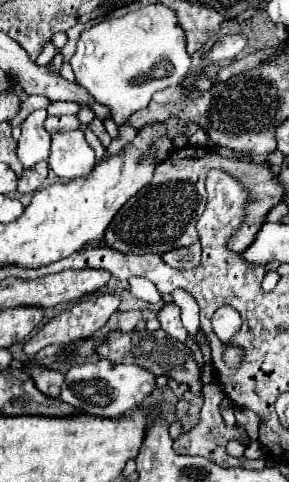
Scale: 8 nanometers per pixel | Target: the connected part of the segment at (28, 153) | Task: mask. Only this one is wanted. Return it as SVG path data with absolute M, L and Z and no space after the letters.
M35 110L21 122L21 138L17 144L17 156L25 168L31 168L37 162L49 158L51 136L43 126L45 118L47 118L45 110Z

